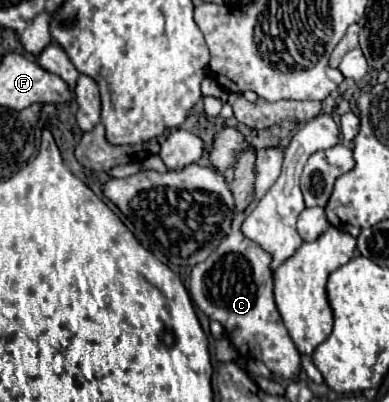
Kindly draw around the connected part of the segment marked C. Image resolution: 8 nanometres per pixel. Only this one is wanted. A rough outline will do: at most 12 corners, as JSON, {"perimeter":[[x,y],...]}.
{"perimeter":[[258,152],[254,202],[190,274],[194,304],[246,360],[296,380],[300,354],[272,296],[272,256],[240,232],[280,176]]}

